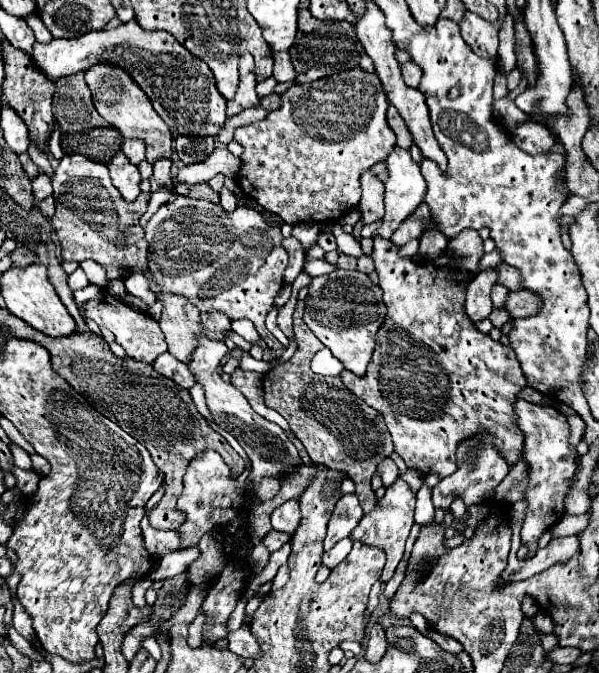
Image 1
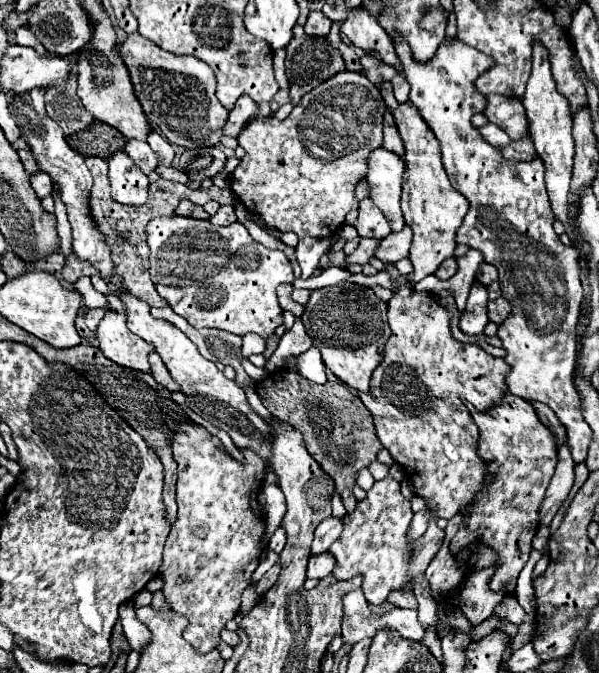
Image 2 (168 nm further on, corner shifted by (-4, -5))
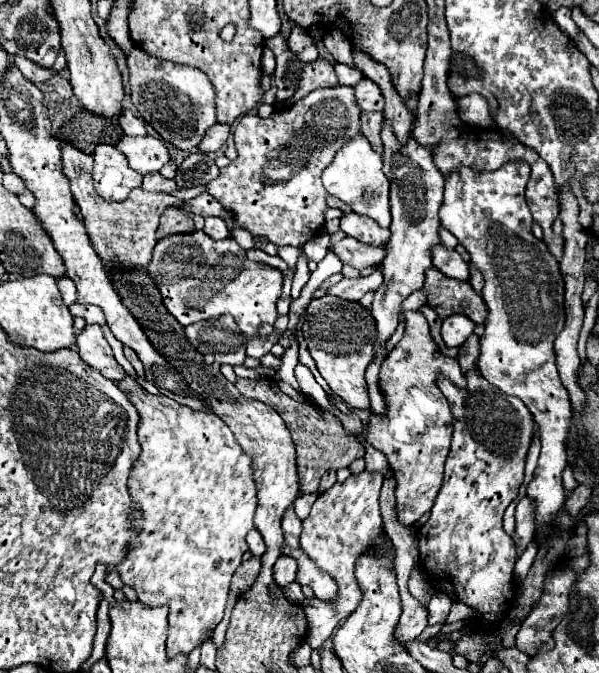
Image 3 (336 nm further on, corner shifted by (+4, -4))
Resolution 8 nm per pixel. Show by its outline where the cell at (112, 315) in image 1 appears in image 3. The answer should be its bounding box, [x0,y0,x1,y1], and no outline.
[76,324,126,382]

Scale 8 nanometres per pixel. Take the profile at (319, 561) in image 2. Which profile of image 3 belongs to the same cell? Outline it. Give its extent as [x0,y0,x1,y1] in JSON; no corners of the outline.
[274,556,298,586]

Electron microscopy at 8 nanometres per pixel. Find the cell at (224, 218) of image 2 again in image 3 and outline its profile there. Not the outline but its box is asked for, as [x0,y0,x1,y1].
[204,216,230,238]

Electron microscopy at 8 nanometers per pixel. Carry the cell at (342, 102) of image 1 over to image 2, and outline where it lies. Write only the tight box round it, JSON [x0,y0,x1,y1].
[230,73,386,237]

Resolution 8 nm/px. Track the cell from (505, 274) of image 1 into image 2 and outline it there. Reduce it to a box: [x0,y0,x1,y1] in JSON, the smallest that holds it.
[474,263,498,285]

